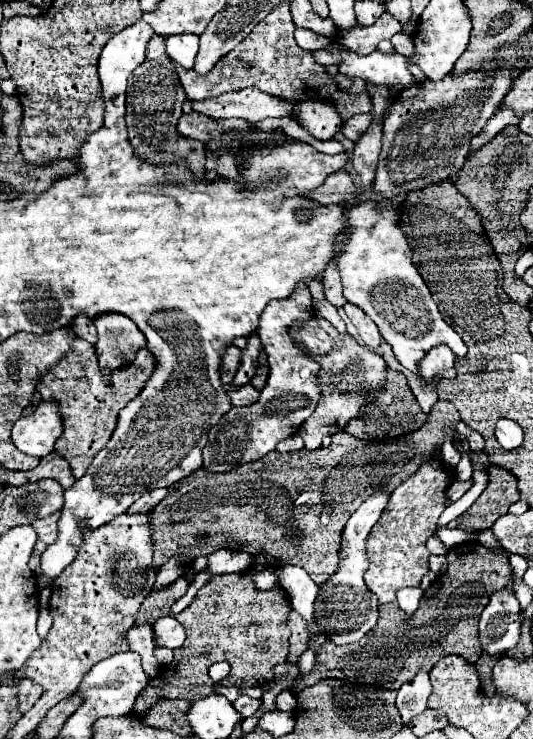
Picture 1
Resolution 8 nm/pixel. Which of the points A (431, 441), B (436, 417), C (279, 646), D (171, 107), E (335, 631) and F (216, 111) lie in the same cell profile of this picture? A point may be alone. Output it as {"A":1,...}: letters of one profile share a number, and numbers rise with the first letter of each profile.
{"A":1,"B":1,"C":2,"D":3,"E":4,"F":5}

